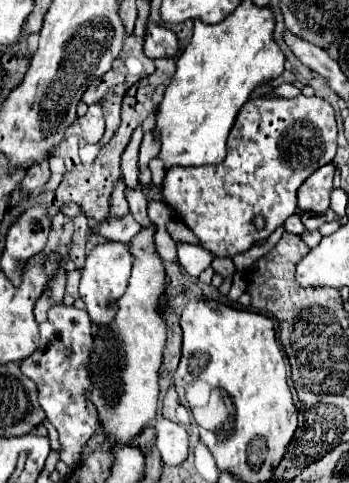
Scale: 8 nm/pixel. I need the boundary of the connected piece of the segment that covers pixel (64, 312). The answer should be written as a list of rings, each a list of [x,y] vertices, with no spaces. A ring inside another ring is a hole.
[[[54,304],[48,310],[46,322],[40,324],[38,348],[20,362],[20,368],[30,380],[36,382],[40,394],[40,406],[46,418],[56,426],[60,434],[60,460],[66,466],[78,466],[82,452],[94,430],[98,428],[98,416],[94,404],[88,400],[88,354],[92,352],[92,326],[86,310],[66,304]]]

